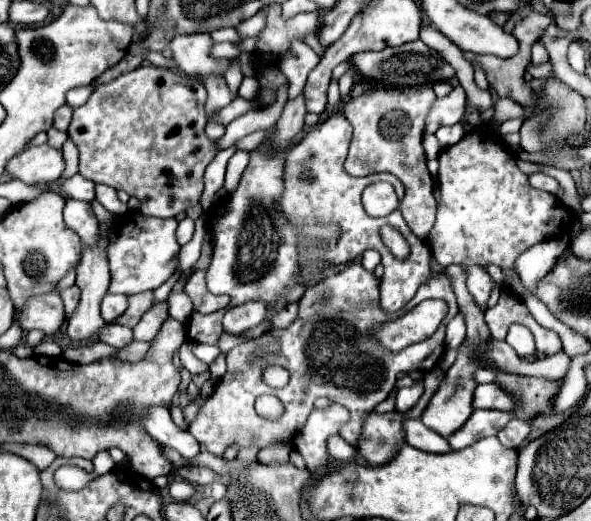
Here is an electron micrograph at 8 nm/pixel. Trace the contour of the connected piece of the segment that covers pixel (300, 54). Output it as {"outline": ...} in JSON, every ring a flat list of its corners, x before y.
{"outline":[[293,41,289,51,281,55,277,67,289,79,289,99,295,99,303,91,303,83,307,81,309,71,319,63,319,55,307,47,303,41]]}

